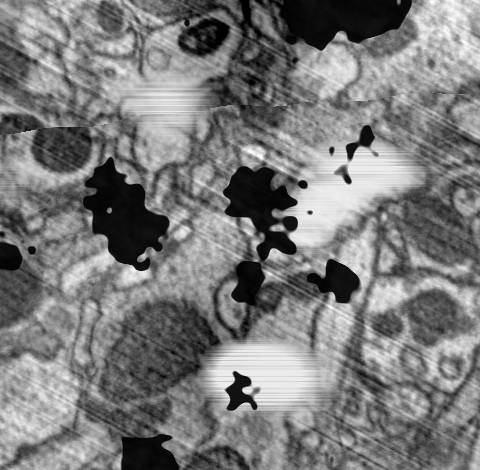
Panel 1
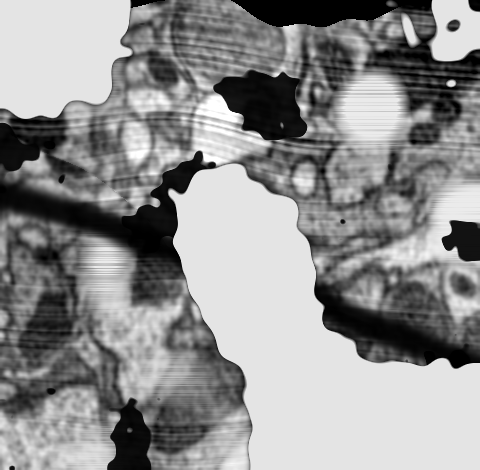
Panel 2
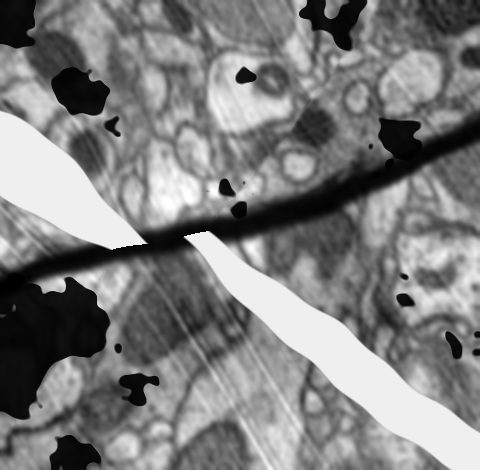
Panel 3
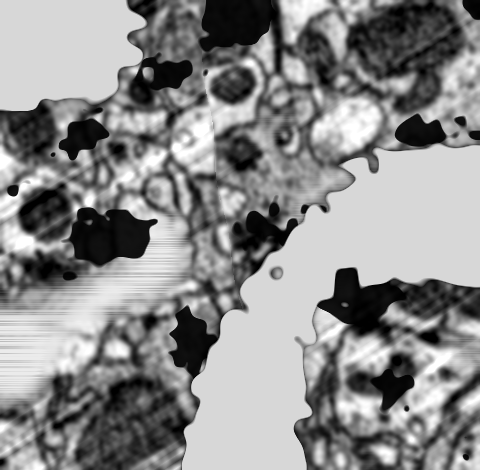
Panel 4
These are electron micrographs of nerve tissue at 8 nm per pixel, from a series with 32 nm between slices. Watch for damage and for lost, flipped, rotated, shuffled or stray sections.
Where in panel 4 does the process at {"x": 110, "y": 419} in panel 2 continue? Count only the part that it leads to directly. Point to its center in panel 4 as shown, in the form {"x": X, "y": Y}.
{"x": 53, "y": 437}

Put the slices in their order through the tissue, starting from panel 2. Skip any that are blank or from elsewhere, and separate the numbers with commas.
2, 3, 4, 1

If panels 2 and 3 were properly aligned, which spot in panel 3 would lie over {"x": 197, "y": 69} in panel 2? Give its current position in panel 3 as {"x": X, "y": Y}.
{"x": 211, "y": 21}

